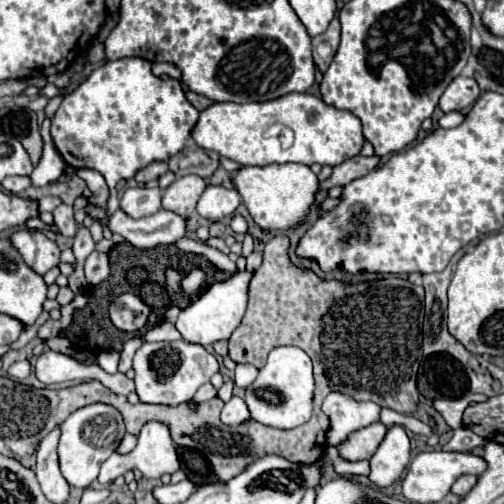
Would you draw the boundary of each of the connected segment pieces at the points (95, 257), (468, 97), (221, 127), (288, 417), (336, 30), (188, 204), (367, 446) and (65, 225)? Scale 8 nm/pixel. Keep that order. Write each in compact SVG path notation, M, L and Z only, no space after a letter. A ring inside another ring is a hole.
M93 251L85 263L85 277L89 285L101 285L109 277L109 259L105 253Z
M457 77L451 81L451 85L445 89L445 93L439 99L439 107L443 113L449 111L465 111L471 107L479 97L479 85L473 77Z
M289 93L273 101L249 102L243 105L213 103L199 113L199 121L191 135L199 147L229 157L239 165L319 163L333 167L349 157L355 157L365 143L361 123L353 113L329 107L321 97L315 97L311 93ZM313 111L315 115L311 115ZM275 123L285 123L295 133L295 141L289 149L281 149L279 143L265 139L263 133Z
M277 347L269 353L267 365L259 371L259 377L245 389L245 403L251 419L277 429L293 429L311 417L313 389L311 359L307 353L299 347Z
M335 17L327 31L323 31L321 35L317 35L313 39L313 59L315 59L315 65L321 73L325 73L337 53L337 47L339 47L339 35L341 35L341 27L339 27L339 19Z
M187 175L175 179L163 193L163 209L173 211L181 217L189 217L195 207L201 191L205 191L207 183L197 175Z
M371 423L369 427L363 427L359 431L353 431L343 443L339 443L339 455L349 461L359 459L371 459L371 455L377 451L379 443L383 441L387 433L387 427L383 423Z
M59 205L55 211L53 211L53 219L55 219L55 225L59 229L61 235L65 237L73 237L77 233L77 223L73 219L73 207L71 205Z

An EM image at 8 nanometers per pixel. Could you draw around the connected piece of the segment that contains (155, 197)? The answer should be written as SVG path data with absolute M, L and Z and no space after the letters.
M131 187L121 197L121 209L133 219L149 217L161 209L161 191L157 187Z

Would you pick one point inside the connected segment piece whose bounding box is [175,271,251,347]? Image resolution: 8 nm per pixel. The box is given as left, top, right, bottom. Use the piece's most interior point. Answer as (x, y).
(217, 313)

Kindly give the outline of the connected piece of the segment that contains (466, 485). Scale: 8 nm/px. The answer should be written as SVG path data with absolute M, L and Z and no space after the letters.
M461 475L455 483L453 483L453 487L451 487L451 491L455 493L455 495L467 495L469 491L471 491L471 487L477 483L477 477L475 475Z

